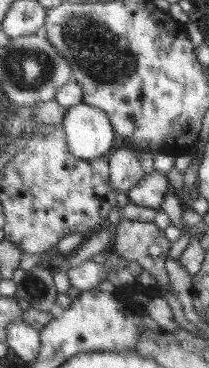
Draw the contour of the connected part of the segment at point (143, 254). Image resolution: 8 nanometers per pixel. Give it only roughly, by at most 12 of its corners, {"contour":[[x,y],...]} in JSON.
{"contour":[[126,220],[113,227],[112,251],[138,262],[170,287],[169,242],[153,222]]}

